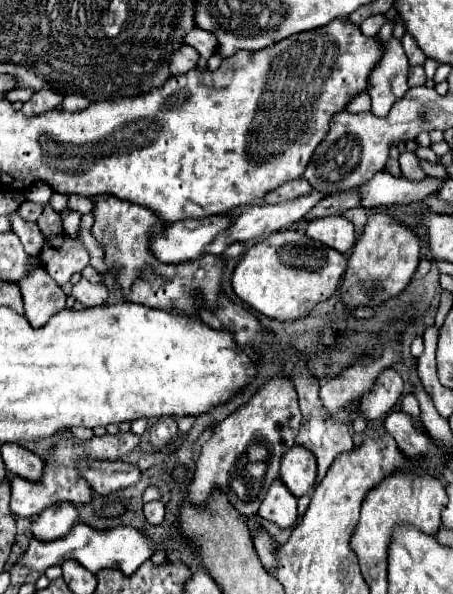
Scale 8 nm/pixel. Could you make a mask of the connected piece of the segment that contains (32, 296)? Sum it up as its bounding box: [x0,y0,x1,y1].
[17,267,67,327]

